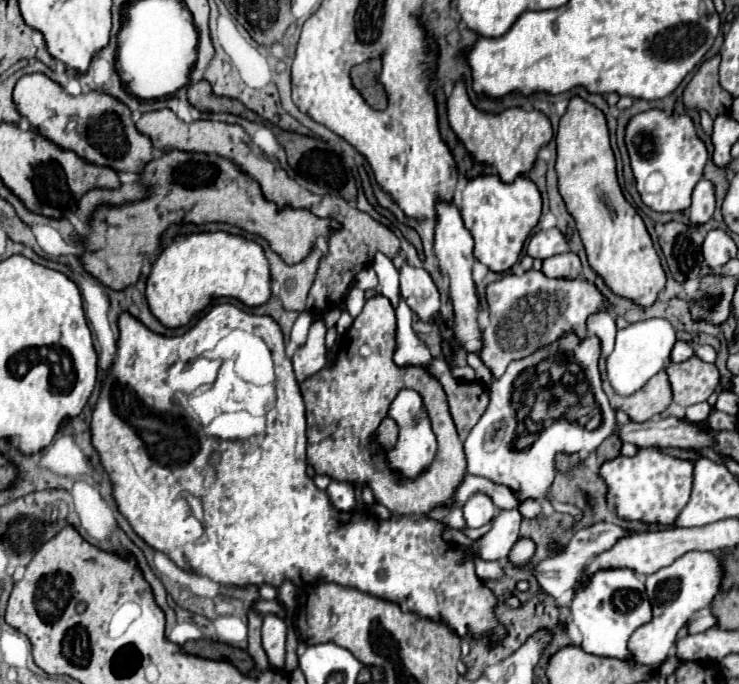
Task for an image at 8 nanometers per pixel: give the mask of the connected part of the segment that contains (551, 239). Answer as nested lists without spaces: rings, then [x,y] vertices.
[[[550,228],[546,232],[544,230],[536,232],[528,244],[528,256],[540,258],[540,260],[562,254],[566,250],[568,250],[568,238],[558,228]]]

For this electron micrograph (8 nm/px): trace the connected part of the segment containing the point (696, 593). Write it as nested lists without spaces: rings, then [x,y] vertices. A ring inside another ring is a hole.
[[[686,552],[670,566],[660,568],[658,572],[646,578],[646,594],[652,604],[652,622],[640,626],[630,636],[630,650],[638,664],[660,664],[674,646],[678,630],[688,622],[688,618],[710,606],[714,594],[718,594],[718,586],[722,586],[722,554],[720,552]]]

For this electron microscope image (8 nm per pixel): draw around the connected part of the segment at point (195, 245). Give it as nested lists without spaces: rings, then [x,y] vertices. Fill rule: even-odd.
[[[198,232],[166,246],[146,280],[146,300],[166,328],[186,326],[216,298],[236,298],[246,306],[262,306],[272,298],[272,274],[256,242],[226,232]]]

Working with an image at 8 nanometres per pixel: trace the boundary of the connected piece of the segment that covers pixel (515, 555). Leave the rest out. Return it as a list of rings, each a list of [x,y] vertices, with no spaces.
[[[518,538],[512,546],[508,558],[516,570],[524,570],[536,552],[536,542],[532,538]]]

